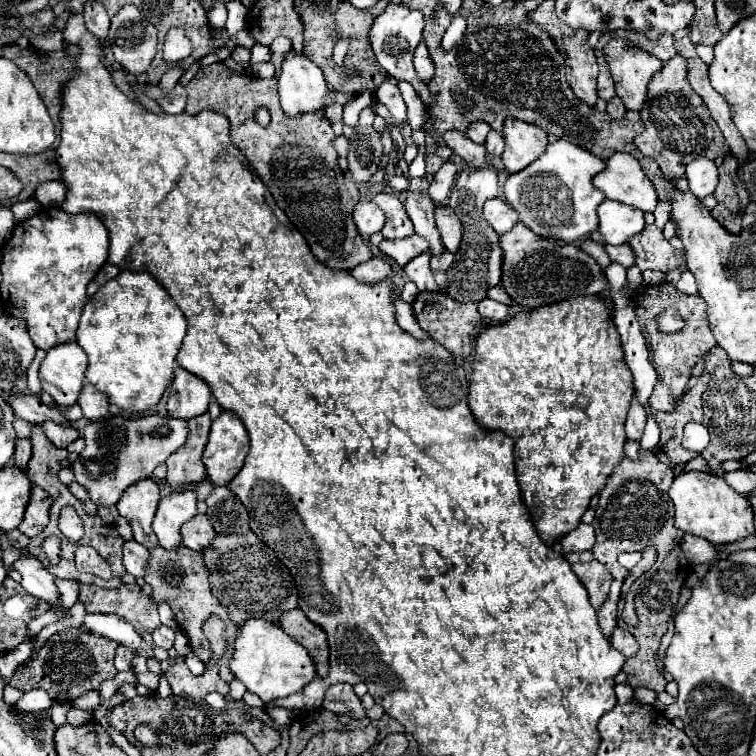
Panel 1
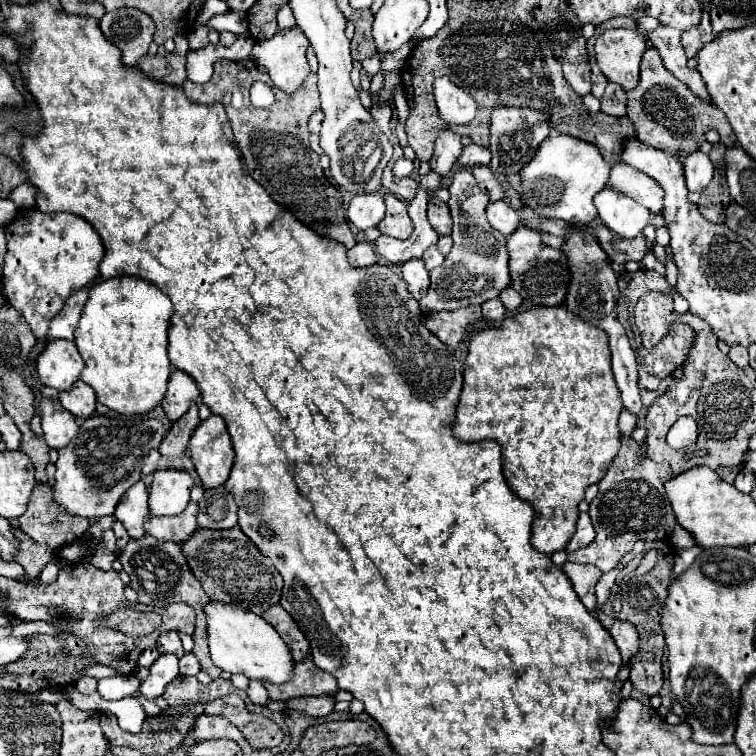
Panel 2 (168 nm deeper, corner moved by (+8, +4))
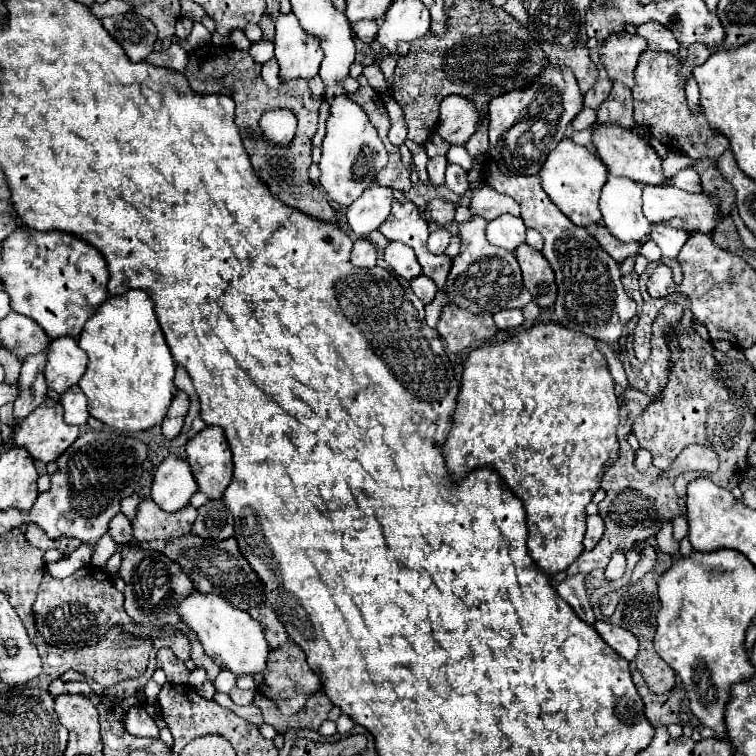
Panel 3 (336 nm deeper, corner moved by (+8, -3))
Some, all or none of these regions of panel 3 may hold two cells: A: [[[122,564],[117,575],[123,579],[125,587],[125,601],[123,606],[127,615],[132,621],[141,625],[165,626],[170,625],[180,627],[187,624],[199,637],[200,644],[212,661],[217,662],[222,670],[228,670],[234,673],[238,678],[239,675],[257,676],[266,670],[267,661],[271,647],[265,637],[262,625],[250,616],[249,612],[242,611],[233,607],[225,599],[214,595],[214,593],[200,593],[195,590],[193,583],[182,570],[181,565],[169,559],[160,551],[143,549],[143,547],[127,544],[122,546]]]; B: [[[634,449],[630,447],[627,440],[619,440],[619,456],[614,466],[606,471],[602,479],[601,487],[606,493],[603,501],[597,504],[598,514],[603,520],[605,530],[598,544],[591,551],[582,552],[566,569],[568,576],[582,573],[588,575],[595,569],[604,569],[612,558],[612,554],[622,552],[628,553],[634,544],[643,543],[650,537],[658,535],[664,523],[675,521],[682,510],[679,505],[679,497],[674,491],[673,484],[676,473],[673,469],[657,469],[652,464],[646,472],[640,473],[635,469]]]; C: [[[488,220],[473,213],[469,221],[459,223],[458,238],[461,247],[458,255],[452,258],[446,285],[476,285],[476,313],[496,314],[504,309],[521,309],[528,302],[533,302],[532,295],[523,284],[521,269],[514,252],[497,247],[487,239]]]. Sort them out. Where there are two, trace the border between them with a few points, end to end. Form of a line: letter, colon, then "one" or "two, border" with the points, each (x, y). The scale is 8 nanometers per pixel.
A: two, border (194, 589), (179, 604), (178, 612), (184, 621)
B: one
C: one

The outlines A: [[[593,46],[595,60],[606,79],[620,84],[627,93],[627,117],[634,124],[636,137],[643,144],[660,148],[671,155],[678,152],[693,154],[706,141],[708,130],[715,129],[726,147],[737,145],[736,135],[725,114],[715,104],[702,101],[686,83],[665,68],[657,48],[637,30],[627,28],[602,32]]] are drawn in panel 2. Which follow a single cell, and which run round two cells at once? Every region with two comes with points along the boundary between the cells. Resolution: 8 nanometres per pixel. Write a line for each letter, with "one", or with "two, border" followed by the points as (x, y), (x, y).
A: two, border (648, 42), (641, 55), (637, 83), (627, 93)

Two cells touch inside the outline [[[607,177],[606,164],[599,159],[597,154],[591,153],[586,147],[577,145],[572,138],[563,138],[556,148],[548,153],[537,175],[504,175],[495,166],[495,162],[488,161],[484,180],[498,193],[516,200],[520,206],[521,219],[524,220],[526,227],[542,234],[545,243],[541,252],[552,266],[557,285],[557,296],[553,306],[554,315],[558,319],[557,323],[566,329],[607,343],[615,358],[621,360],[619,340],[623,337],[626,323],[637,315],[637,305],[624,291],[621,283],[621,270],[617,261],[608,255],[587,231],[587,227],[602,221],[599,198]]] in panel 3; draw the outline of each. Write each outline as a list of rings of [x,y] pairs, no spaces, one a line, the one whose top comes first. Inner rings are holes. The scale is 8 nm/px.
[[[563,138],[556,148],[548,153],[537,177],[546,196],[574,225],[587,228],[602,221],[599,198],[602,187],[606,184],[608,171],[606,164],[597,154],[577,145],[572,138]]]
[[[488,161],[484,180],[498,193],[516,200],[526,227],[542,234],[545,243],[541,252],[552,266],[557,285],[553,306],[557,323],[607,343],[615,358],[621,360],[619,340],[623,337],[626,323],[637,315],[637,305],[624,291],[617,261],[602,249],[587,228],[577,227],[559,211],[546,196],[537,175],[504,175],[495,162]]]

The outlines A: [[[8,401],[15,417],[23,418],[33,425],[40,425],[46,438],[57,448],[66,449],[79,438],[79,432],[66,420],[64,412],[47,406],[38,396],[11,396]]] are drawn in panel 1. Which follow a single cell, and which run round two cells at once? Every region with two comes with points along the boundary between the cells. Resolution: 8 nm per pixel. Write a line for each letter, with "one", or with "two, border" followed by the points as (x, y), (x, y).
A: two, border (38, 424), (50, 420), (70, 425)

